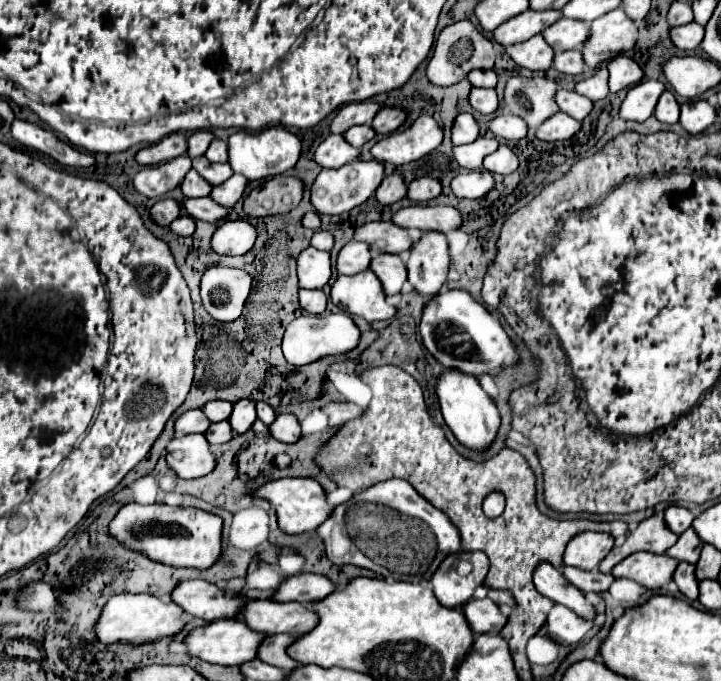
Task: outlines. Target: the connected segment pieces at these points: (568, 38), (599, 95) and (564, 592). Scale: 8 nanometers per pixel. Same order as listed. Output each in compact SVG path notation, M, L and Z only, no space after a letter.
M561 17L549 29L543 29L541 35L555 51L579 49L585 43L585 39L589 37L589 23Z
M601 65L601 67L591 75L591 77L587 77L587 79L583 79L583 81L575 83L575 91L577 91L579 95L589 97L591 101L605 99L605 97L607 97L607 93L609 93L607 77L609 77L607 67L605 67L605 65Z
M541 561L541 565L537 565L537 569L533 573L533 583L535 583L537 591L541 595L545 595L547 599L569 607L571 611L575 611L577 615L581 615L585 619L595 617L593 605L581 595L581 591L575 585L569 585L569 581L565 581L563 573L557 571L553 565L549 565L549 561Z

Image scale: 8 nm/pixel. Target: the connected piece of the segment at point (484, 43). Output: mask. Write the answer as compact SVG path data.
M457 21L453 25L447 25L439 33L439 37L435 41L433 57L427 65L427 77L429 77L429 81L433 81L433 85L449 87L461 79L465 79L471 69L493 69L493 65L495 65L495 49L493 49L491 41L487 37L483 37L471 21Z

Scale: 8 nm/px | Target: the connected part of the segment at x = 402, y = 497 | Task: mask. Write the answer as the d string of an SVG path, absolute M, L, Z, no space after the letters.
M387 479L355 493L347 503L333 509L331 517L317 527L317 535L335 565L349 563L399 581L429 579L441 559L461 549L449 517L423 499L405 479Z

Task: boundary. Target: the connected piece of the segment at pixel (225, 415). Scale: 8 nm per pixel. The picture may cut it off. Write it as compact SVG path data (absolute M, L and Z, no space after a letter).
M209 401L209 403L203 407L203 413L207 415L209 421L217 423L217 421L229 419L231 409L233 409L233 405L231 405L229 401Z

